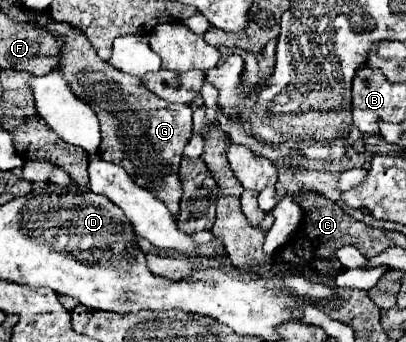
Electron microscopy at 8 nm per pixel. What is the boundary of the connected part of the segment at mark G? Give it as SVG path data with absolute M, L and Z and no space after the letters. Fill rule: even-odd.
M51 21L47 25L51 35L63 39L61 69L71 91L91 107L99 107L97 115L101 121L103 141L99 145L99 155L103 161L113 161L127 169L139 187L149 189L157 199L161 199L171 213L179 211L181 183L179 183L179 163L185 145L193 133L193 111L187 103L169 103L159 99L155 93L147 91L141 81L133 75L117 71L107 61L99 59L89 39L69 23ZM103 107L121 107L121 111L107 111Z

